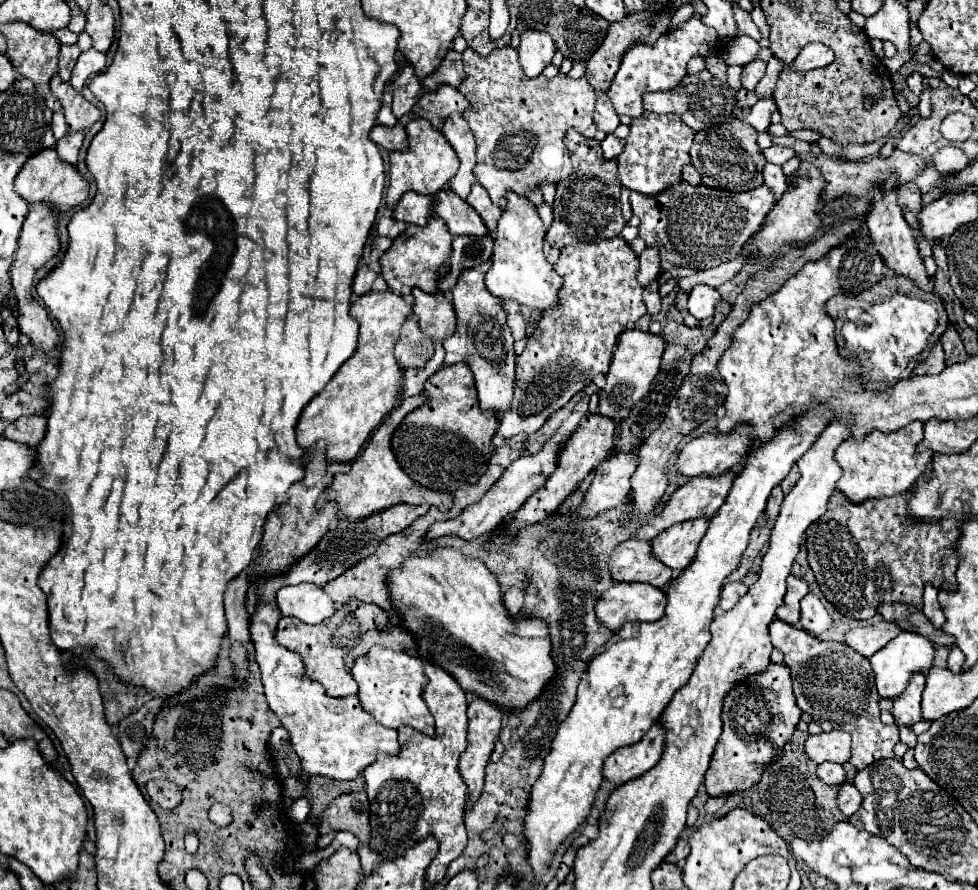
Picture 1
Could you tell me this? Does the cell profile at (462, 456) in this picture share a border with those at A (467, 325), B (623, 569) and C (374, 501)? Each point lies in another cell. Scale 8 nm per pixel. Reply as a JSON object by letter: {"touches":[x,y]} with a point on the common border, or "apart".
{"A":{"touches":[474,387]},"B":"apart","C":{"touches":[396,458]}}

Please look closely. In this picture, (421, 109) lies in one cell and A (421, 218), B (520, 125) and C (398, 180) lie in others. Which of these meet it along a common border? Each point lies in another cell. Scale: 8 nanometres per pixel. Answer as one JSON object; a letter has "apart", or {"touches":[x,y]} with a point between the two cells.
{"A":"apart","B":{"touches":[466,99]},"C":{"touches":[430,123]}}

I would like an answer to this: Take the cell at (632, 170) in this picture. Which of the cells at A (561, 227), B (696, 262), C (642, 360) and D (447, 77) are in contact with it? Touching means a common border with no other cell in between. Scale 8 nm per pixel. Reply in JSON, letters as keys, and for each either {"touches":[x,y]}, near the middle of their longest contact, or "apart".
{"A":{"touches":[617,172]},"B":{"touches":[658,192]},"C":"apart","D":"apart"}

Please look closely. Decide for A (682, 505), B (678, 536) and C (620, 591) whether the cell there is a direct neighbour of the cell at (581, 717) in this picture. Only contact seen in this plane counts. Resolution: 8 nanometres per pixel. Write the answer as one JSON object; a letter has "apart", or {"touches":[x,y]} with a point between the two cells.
{"A":{"touches":[727,495]},"B":{"touches":[698,547]},"C":{"touches":[648,621]}}

